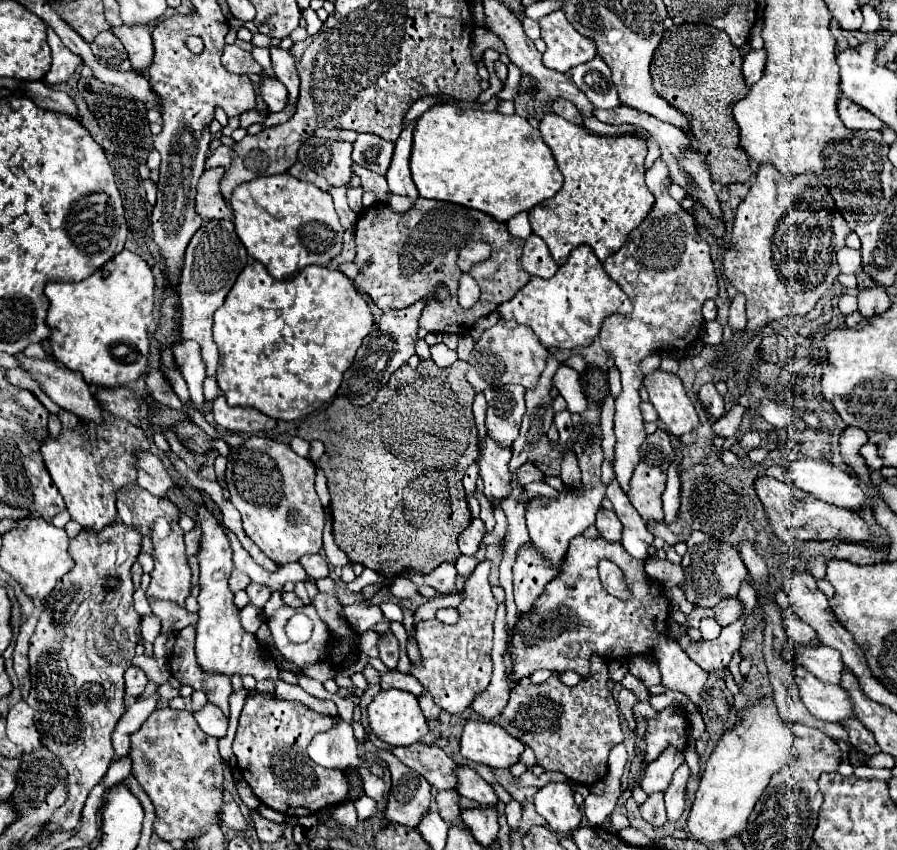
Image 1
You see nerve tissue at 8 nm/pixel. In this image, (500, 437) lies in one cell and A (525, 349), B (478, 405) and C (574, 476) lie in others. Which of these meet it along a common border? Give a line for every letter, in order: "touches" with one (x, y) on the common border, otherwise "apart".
A: touches (505, 385)
B: touches (486, 413)
C: apart

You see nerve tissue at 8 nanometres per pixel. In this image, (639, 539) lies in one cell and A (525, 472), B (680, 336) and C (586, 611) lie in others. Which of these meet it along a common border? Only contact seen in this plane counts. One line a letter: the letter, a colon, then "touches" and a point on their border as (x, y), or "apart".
A: apart
B: touches (620, 487)
C: touches (630, 552)

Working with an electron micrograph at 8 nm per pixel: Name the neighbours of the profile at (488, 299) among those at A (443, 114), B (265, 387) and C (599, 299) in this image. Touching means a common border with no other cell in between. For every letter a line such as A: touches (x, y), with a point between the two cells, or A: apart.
A: touches (465, 206)
B: touches (356, 288)
C: touches (515, 293)

